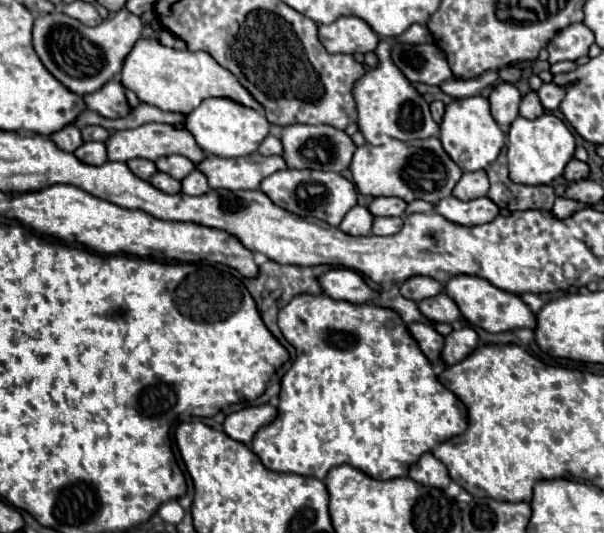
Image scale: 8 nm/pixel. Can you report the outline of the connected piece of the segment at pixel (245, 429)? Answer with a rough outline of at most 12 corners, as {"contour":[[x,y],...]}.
{"contour":[[271,404],[247,406],[225,418],[233,440],[249,444],[253,434],[273,422]]}

